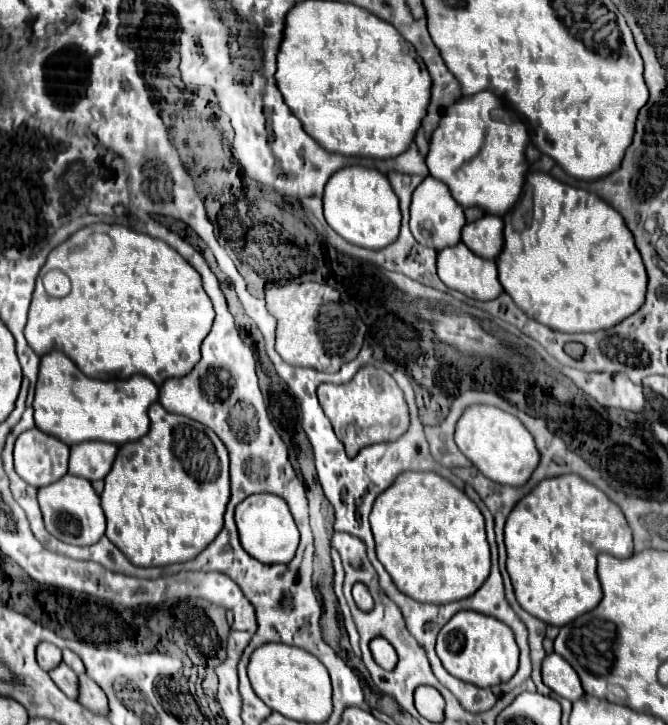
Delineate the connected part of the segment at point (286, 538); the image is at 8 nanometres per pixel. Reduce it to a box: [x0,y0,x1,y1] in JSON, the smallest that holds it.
[236,494,300,564]

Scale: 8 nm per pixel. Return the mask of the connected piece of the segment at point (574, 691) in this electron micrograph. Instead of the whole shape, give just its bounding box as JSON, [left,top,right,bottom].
[542,654,584,702]

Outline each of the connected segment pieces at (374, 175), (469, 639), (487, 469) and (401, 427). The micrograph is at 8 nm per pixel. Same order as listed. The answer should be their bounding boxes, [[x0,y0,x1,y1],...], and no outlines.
[[322,166,402,250],[436,610,520,688],[456,406,540,486],[318,366,410,456]]

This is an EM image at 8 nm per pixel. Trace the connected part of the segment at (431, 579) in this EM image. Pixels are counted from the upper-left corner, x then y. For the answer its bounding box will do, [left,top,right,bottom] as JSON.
[370,472,490,604]

